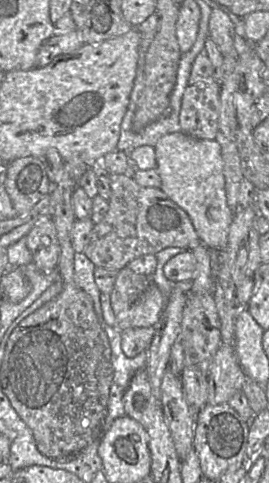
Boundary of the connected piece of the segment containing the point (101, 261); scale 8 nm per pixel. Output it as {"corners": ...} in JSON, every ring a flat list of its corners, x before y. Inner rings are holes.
{"corners":[[110,174,111,197,109,211,102,220,96,224,91,233,89,244,84,254,98,268,121,271,128,264,144,255,155,255,170,247,192,250,202,244,189,218,188,214,174,203,159,188,142,187,133,178,132,174]]}

